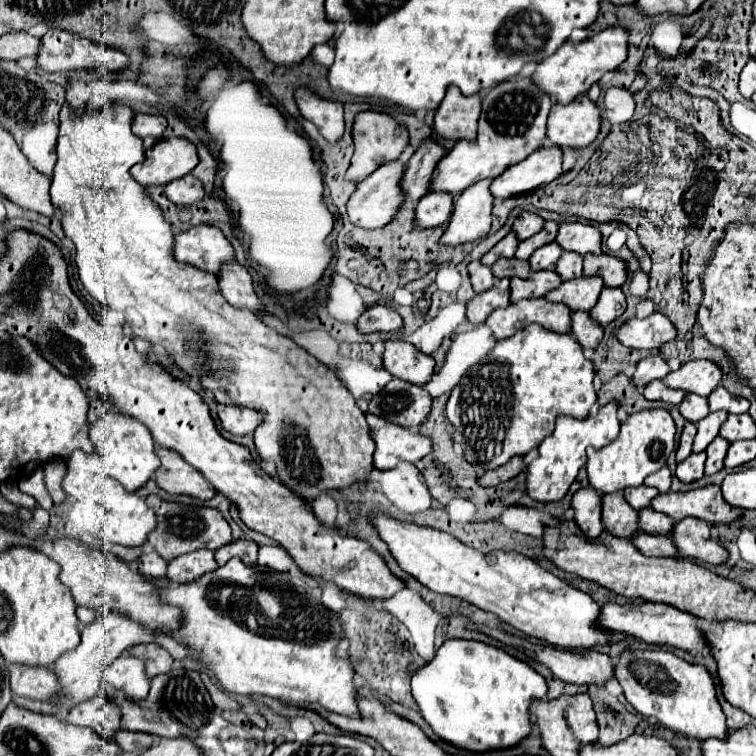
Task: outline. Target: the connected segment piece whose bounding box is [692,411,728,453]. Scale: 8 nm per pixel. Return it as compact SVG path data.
M714 411L714 413L706 415L704 419L700 419L700 421L696 423L698 435L696 435L694 447L692 447L694 453L704 451L704 449L710 445L710 441L720 433L720 425L726 421L726 417L728 417L726 411Z

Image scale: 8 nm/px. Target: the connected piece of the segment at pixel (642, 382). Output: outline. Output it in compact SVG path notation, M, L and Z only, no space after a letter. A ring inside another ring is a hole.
M650 355L650 357L644 357L638 361L638 367L636 367L636 373L632 375L632 381L638 389L644 389L650 381L664 379L668 373L670 373L670 367L668 367L666 359L660 355Z

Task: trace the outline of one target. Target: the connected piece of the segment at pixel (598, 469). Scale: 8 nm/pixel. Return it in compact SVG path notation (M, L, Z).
M654 407L654 409L632 413L622 423L618 439L614 439L612 443L600 449L588 447L586 471L588 471L590 485L598 493L614 493L618 489L642 485L650 473L666 465L666 459L674 451L674 445L676 445L676 425L668 409Z

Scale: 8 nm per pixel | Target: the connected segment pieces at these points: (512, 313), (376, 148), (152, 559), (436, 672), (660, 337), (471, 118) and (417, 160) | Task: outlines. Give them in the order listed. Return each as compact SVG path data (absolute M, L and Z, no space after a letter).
M540 297L510 303L506 309L492 311L490 319L486 319L486 325L494 331L496 339L506 339L530 323L540 323L550 331L570 333L572 311L562 303L550 303Z
M364 111L358 113L354 119L354 129L352 129L352 139L354 139L354 155L350 161L350 167L346 171L348 181L362 181L366 175L370 175L378 165L396 161L402 151L408 145L408 131L404 125L396 123L392 117L386 113L376 113L376 111Z
M156 551L142 553L138 571L142 571L144 575L152 575L152 577L166 577L166 561Z
M446 639L432 661L412 675L412 695L434 733L470 751L504 749L530 733L530 699L546 695L546 681L506 651L468 639Z
M652 313L646 319L632 317L618 329L618 339L632 349L656 349L676 337L676 329L662 313Z
M450 85L434 117L434 131L444 139L466 139L476 137L476 121L480 115L480 97L462 95L458 87Z
M426 141L418 147L418 151L408 161L406 171L402 175L402 183L400 183L400 187L408 199L420 201L428 193L430 175L436 167L438 159L442 159L442 155L444 155L444 149L440 145L436 145L434 141Z

